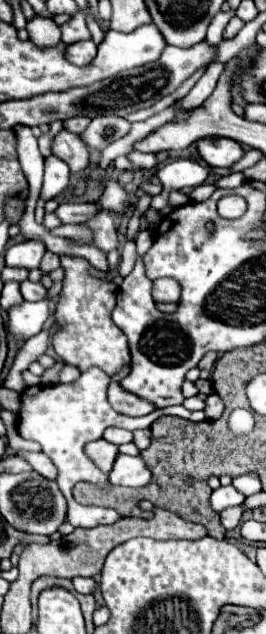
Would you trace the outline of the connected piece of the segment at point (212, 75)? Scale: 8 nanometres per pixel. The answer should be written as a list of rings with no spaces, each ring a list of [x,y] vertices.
[[[210,62],[206,72],[202,74],[202,78],[196,82],[196,86],[184,96],[186,100],[180,102],[182,108],[198,108],[198,106],[202,106],[202,102],[212,94],[212,90],[214,90],[220,74],[224,72],[224,68],[226,68],[226,64],[222,64],[222,62]]]

